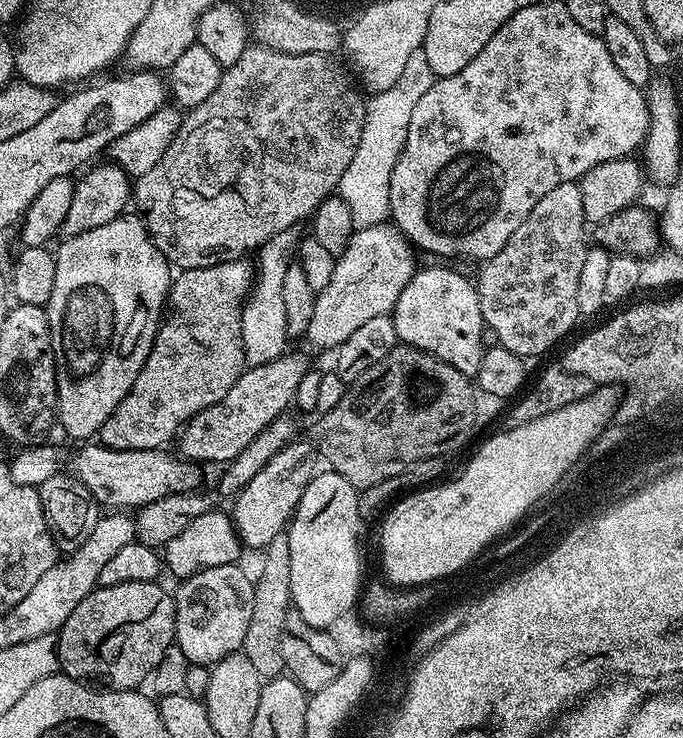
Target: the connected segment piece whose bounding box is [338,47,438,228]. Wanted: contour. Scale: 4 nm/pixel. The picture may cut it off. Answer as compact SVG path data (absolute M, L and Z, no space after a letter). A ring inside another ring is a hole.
M423 47L414 50L403 67L398 82L388 90L375 93L367 101L364 110L362 138L358 142L358 150L354 150L354 158L350 166L346 166L346 174L342 174L338 195L346 204L352 204L350 214L353 225L358 228L383 224L389 219L390 206L390 174L394 174L394 166L398 162L398 154L406 142L406 130L410 126L410 114L414 114L414 106L422 99L422 94L434 86L438 77L430 70L430 62L426 62Z

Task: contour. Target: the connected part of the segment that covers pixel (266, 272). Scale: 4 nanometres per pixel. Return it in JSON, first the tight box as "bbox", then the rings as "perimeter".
{"bbox":[242,230,298,365],"perimeter":[[[289,230],[282,234],[274,234],[266,243],[258,249],[260,265],[257,263],[254,268],[254,283],[252,291],[249,292],[247,300],[244,301],[242,310],[242,342],[244,343],[244,358],[249,365],[265,364],[274,358],[284,355],[286,345],[290,340],[286,330],[286,310],[282,307],[282,277],[286,274],[286,266],[294,263],[294,257],[298,252],[298,236],[296,232]]]}

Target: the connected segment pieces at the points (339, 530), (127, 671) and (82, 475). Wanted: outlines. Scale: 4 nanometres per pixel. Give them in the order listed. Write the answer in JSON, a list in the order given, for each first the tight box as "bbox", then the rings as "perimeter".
[{"bbox":[286,470,362,629],"perimeter":[[[333,470],[321,471],[312,477],[312,480],[306,486],[306,490],[302,494],[302,498],[296,507],[296,513],[292,515],[292,519],[286,529],[290,538],[290,594],[292,595],[292,608],[309,624],[312,628],[329,629],[334,621],[340,617],[347,617],[351,608],[355,609],[358,604],[358,597],[362,591],[362,583],[360,584],[360,532],[356,527],[362,523],[362,517],[359,514],[357,489],[350,484],[342,476],[342,474]]]},{"bbox":[56,580,176,690],"perimeter":[[[151,580],[150,582],[118,582],[118,586],[95,587],[92,593],[86,598],[82,598],[82,602],[78,602],[78,606],[74,606],[74,614],[70,614],[70,618],[66,618],[66,622],[60,627],[56,636],[56,658],[58,668],[63,675],[70,676],[74,680],[81,682],[96,682],[92,680],[101,680],[101,685],[107,686],[112,690],[136,690],[142,682],[142,678],[150,670],[154,670],[162,662],[167,648],[174,644],[176,638],[176,602],[171,591],[167,592],[163,588],[163,583]]]},{"bbox":[71,442,201,510],"perimeter":[[[88,442],[72,460],[71,471],[108,510],[138,510],[170,492],[190,492],[201,487],[199,463],[171,456],[164,448],[114,450],[99,442]]]}]

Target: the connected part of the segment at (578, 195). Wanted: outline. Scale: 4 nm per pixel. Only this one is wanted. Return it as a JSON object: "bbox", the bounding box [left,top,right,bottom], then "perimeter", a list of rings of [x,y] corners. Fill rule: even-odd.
{"bbox":[474,180,590,358],"perimeter":[[[575,180],[562,182],[562,186],[554,186],[539,202],[534,210],[526,214],[526,222],[518,226],[518,230],[510,235],[502,250],[488,260],[483,261],[480,277],[474,283],[478,302],[482,310],[482,318],[487,331],[496,335],[495,343],[499,347],[510,350],[510,354],[518,354],[525,358],[540,356],[548,352],[572,327],[581,319],[578,310],[578,278],[582,271],[582,261],[590,247],[584,241],[584,211],[582,210],[582,190]]]}

